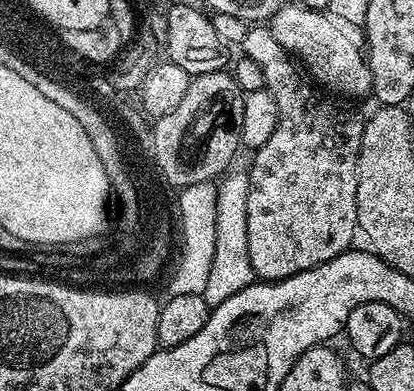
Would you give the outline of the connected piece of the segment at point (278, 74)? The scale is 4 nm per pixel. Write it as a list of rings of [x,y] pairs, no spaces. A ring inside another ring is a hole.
[[[254,24],[247,30],[250,31],[242,38],[241,53],[247,58],[256,60],[256,64],[260,64],[260,68],[264,71],[266,89],[270,91],[270,95],[274,97],[278,105],[276,132],[272,132],[272,136],[269,138],[268,144],[264,144],[264,148],[253,151],[251,158],[254,159],[251,160],[250,167],[248,167],[250,176],[250,187],[248,188],[248,260],[252,260],[254,273],[261,281],[279,282],[288,276],[296,276],[296,272],[304,272],[308,268],[324,264],[355,245],[354,234],[359,233],[358,213],[356,212],[356,180],[358,179],[358,153],[362,143],[364,118],[363,115],[358,115],[352,107],[345,106],[345,101],[339,100],[333,93],[327,92],[322,86],[311,81],[300,69],[299,63],[276,40],[269,25]]]

